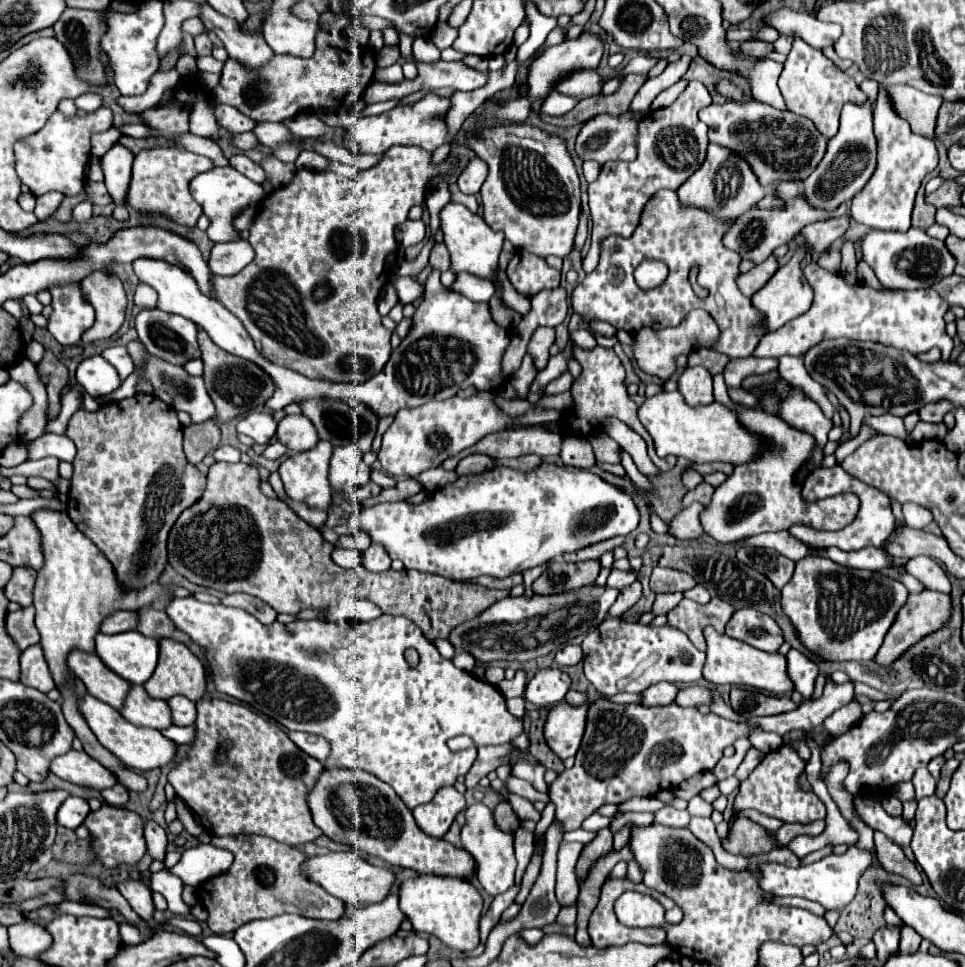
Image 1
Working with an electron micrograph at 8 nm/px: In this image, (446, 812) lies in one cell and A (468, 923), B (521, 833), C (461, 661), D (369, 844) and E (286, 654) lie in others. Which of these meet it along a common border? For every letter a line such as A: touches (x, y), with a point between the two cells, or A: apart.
A: apart
B: apart
C: apart
D: touches (421, 828)
E: touches (433, 796)

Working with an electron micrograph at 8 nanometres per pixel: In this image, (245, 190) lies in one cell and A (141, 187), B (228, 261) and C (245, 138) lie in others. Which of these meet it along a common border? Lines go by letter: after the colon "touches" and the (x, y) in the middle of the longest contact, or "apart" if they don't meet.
A: touches (190, 191)
B: touches (227, 241)
C: apart

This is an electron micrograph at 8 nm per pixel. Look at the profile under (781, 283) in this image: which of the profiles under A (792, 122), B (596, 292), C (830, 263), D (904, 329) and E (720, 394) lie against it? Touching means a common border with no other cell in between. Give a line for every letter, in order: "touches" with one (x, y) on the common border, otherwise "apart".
A: apart
B: touches (756, 310)
C: apart
D: touches (809, 306)
E: apart

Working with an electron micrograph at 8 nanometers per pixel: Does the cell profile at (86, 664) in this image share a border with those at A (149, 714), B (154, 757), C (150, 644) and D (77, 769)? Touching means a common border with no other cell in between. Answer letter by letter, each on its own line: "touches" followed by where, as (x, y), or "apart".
A: touches (126, 697)
B: touches (103, 701)
C: touches (111, 669)
D: apart

